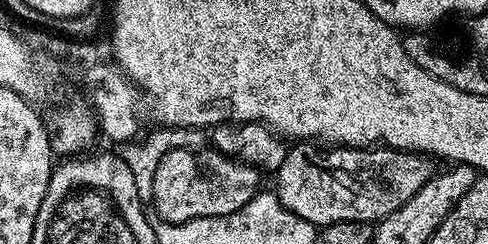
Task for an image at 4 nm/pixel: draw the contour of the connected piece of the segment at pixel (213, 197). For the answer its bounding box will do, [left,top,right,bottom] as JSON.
[151,148,261,223]

